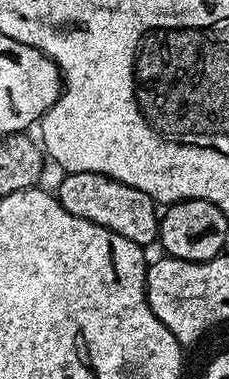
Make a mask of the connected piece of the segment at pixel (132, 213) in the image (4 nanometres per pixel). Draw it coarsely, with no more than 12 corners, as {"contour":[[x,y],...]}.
{"contour":[[66,172],[68,214],[149,246],[160,208],[144,190],[95,172]]}

